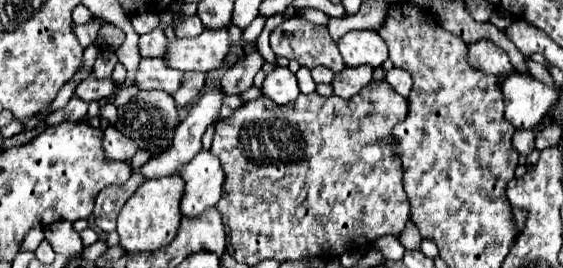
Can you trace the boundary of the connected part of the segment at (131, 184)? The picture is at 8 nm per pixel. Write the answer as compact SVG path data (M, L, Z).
M132 174L132 178L122 184L122 186L110 186L106 190L102 190L96 198L96 206L94 206L94 216L96 216L96 226L104 232L112 232L116 230L116 216L122 210L122 206L126 204L126 200L136 192L136 188L144 182L146 178L142 174Z

